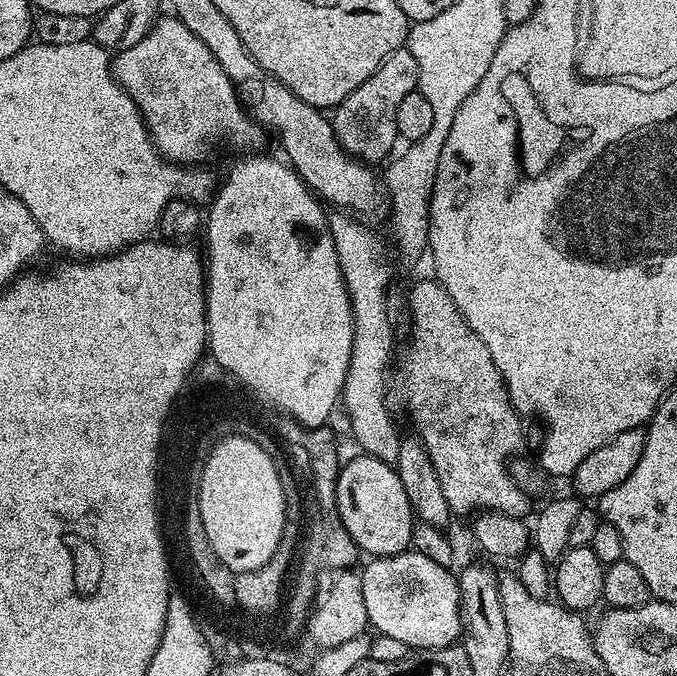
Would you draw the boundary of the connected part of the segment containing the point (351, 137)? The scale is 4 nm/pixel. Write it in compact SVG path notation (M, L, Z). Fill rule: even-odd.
M407 46L386 54L382 66L378 66L378 70L374 70L374 74L370 74L370 78L366 78L366 82L362 82L362 86L358 86L358 90L351 92L331 113L332 129L342 147L357 160L376 162L372 160L385 159L384 161L387 161L393 155L392 147L398 144L396 111L402 102L402 98L406 98L406 94L417 91L417 82L418 62L414 62L414 54L410 54Z

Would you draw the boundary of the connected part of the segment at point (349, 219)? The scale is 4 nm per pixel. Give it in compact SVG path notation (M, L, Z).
M348 214L333 215L328 221L332 231L334 246L338 254L340 269L344 275L344 285L352 303L352 321L354 322L354 342L350 366L346 370L342 405L348 415L348 424L352 427L352 436L361 453L373 456L382 462L395 466L398 462L398 450L402 435L392 421L392 412L388 409L388 363L392 360L392 320L388 317L388 283L392 272L388 269L388 260L376 241L367 223Z

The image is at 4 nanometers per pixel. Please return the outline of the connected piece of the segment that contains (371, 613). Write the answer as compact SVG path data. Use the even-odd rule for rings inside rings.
M411 550L394 556L373 557L361 571L362 590L369 625L379 635L395 638L414 650L444 648L457 643L463 633L463 616L460 613L460 585L449 570L431 561L424 554Z

